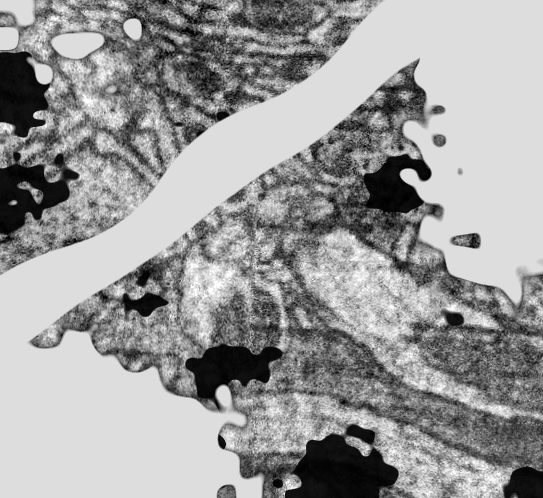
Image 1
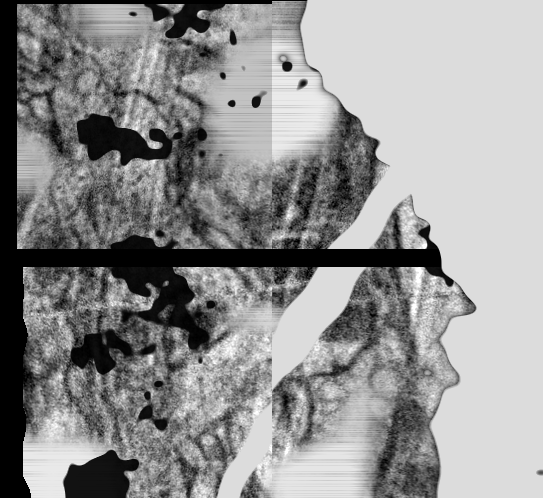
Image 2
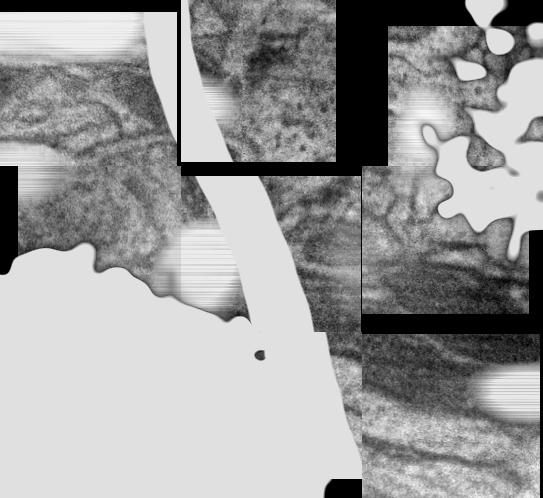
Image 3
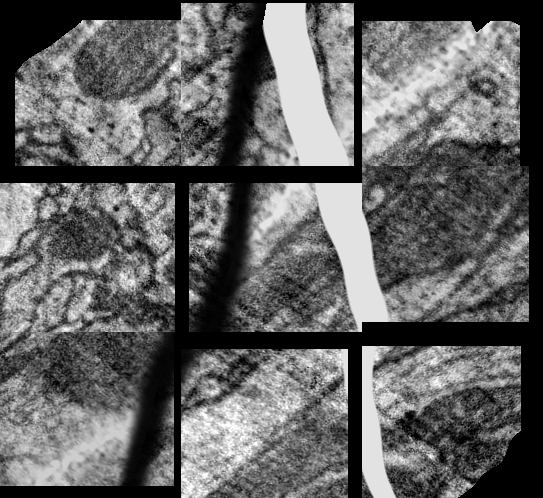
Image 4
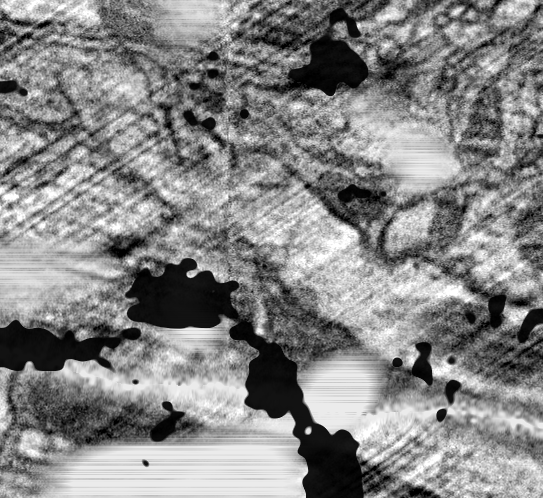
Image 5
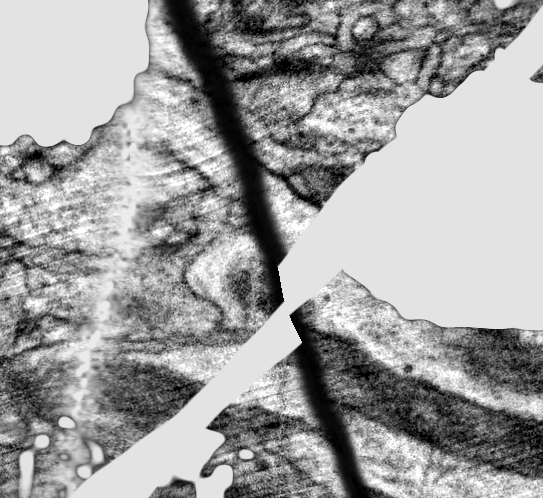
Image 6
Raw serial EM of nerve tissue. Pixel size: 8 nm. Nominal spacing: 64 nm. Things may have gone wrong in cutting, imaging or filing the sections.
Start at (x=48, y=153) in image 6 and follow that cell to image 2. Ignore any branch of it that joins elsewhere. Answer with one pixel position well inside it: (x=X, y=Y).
(x=192, y=454)

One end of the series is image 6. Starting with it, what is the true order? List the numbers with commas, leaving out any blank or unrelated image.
6, 5, 1, 2, 3, 4

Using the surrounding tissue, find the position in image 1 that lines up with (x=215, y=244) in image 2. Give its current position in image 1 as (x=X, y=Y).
(x=289, y=228)

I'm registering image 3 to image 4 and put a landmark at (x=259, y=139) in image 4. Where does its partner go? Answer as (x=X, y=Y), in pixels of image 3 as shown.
(x=409, y=189)

